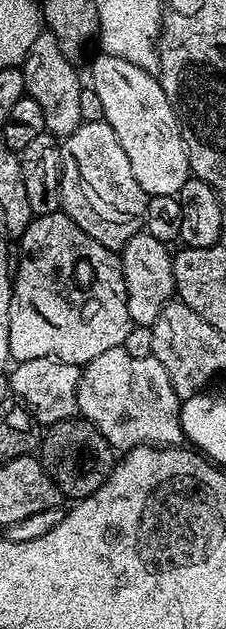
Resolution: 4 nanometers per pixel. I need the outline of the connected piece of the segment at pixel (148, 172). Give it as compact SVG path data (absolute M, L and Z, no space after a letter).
M102 53L91 63L89 87L101 99L104 120L117 133L129 165L133 165L133 177L146 195L178 196L181 185L192 178L191 162L187 156L187 143L183 139L183 128L175 116L165 89L152 72L141 69L130 61L121 61Z

